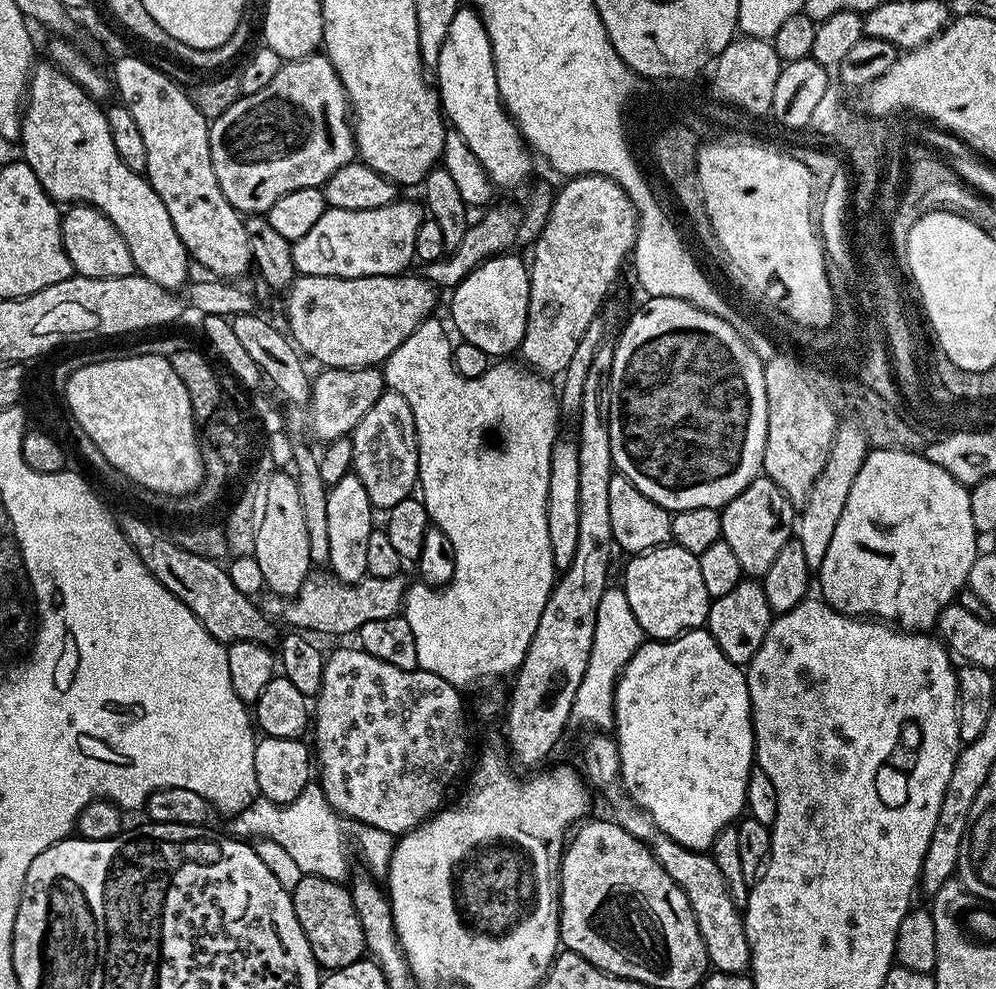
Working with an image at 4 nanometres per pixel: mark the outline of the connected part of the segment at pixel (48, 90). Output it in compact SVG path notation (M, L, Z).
M52 62L47 63L37 63L28 82L18 141L18 147L24 151L21 152L23 160L28 163L30 170L34 170L34 174L38 174L38 182L42 182L46 194L53 200L64 206L91 204L93 208L106 214L106 218L114 222L122 238L126 238L126 246L130 246L130 258L134 258L137 273L166 289L183 289L190 257L182 238L178 238L178 230L174 230L174 222L170 222L170 214L166 214L166 206L162 206L162 198L158 198L156 191L141 173L130 170L130 166L126 166L126 162L118 158L114 138L110 138L107 111L63 68Z

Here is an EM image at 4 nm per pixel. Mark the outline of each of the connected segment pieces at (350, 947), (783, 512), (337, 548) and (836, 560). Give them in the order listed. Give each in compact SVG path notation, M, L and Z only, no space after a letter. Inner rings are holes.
M303 875L291 893L298 926L302 926L302 934L306 934L306 942L310 942L310 950L321 969L331 970L350 966L365 955L358 911L354 908L349 889L341 881Z
M761 474L751 480L731 502L724 505L720 517L722 538L726 546L734 549L744 576L762 578L766 570L770 570L774 558L778 558L778 550L782 550L782 546L793 539L798 512L782 489L770 477Z
M343 476L339 482L331 485L326 498L326 519L330 537L330 554L327 567L333 576L344 584L357 584L368 575L366 553L370 534L374 530L372 524L374 509L370 502L370 494L366 494L366 486L355 476Z
M872 448L862 462L862 470L858 470L858 478L854 478L854 486L850 486L850 498L846 498L846 510L842 510L842 518L838 518L838 527L834 529L834 538L830 538L830 546L826 549L826 558L822 558L818 579L820 579L821 592L819 595L824 603L847 616L875 618L901 630L927 633L935 629L936 620L942 614L944 607L953 603L967 585L970 566L974 566L978 555L976 549L978 533L974 526L974 518L970 518L968 494L969 489L965 485L959 484L954 477L946 474L946 470L942 470L942 466L930 462L920 452Z

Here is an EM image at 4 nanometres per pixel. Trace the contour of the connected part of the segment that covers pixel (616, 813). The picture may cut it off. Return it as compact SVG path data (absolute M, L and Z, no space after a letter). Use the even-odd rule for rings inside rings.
M592 730L589 733L584 740L584 768L582 767L587 783L597 793L600 791L604 795L605 802L612 807L611 819L622 826L626 834L634 834L634 838L642 841L652 851L662 870L666 870L666 874L670 874L670 878L678 882L694 910L709 965L718 972L744 972L749 967L752 955L748 949L744 917L741 909L730 898L724 875L708 852L695 852L662 834L656 823L629 798L628 791L624 789L624 781L620 779L620 751L615 735L602 730Z

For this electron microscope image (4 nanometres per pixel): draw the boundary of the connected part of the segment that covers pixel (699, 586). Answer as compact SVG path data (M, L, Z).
M666 543L661 548L631 557L624 568L622 587L638 626L652 640L674 640L684 632L702 628L708 622L710 597L702 579L700 557L682 550L682 546Z

